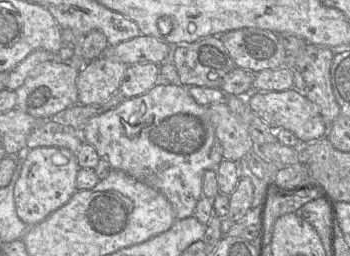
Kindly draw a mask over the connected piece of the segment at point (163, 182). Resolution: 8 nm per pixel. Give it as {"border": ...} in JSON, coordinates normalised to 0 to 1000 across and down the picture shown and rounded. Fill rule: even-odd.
{"border":[[[449,328],[414,367],[357,387],[340,414],[260,461],[237,508],[237,547],[263,566],[323,664],[343,664],[460,750],[489,797],[503,859],[520,859],[554,836],[580,766],[586,672],[617,660],[640,621],[591,418],[563,402],[523,332]]]}

